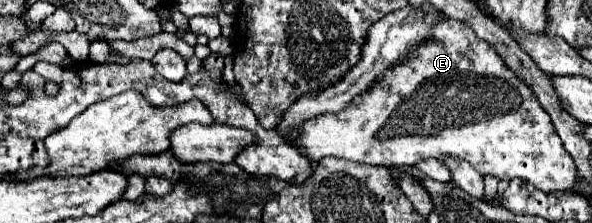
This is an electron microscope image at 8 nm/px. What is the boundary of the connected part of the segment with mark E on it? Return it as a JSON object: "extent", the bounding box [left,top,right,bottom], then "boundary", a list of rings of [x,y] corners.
{"extent":[296,18,576,192],"boundary":[[[450,18],[434,28],[434,42],[414,48],[406,62],[388,70],[380,82],[356,98],[352,106],[338,114],[330,112],[304,122],[296,138],[302,152],[314,162],[324,156],[338,156],[364,164],[414,166],[418,160],[448,154],[468,160],[480,174],[492,174],[500,180],[522,178],[542,192],[572,188],[576,178],[576,164],[564,150],[550,116],[544,112],[536,96],[506,68],[490,44],[480,40],[470,26]]]}

